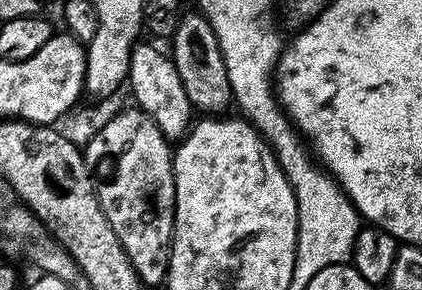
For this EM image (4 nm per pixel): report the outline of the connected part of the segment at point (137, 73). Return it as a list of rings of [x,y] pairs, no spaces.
[[[143,40],[135,45],[129,60],[129,72],[126,85],[131,86],[131,94],[135,97],[134,105],[145,111],[155,121],[157,128],[168,140],[182,139],[193,125],[193,107],[185,87],[181,85],[181,76],[177,76],[177,68],[166,53],[163,54],[150,41]]]

